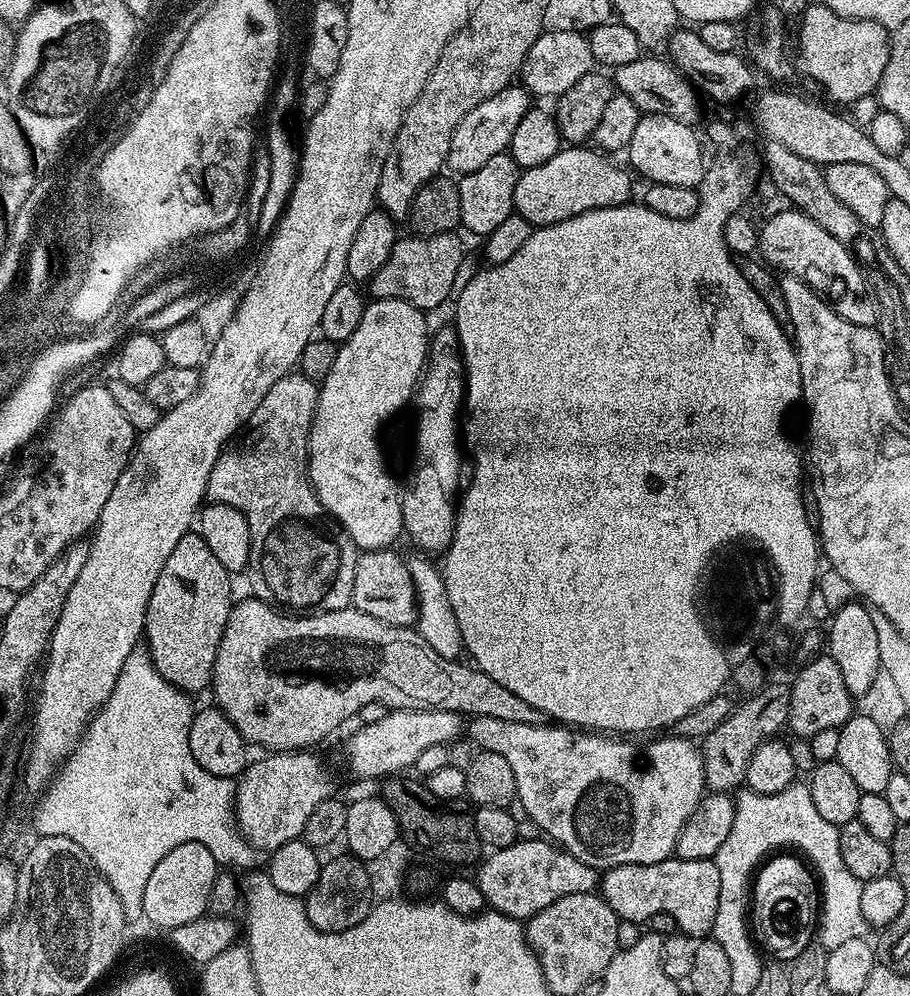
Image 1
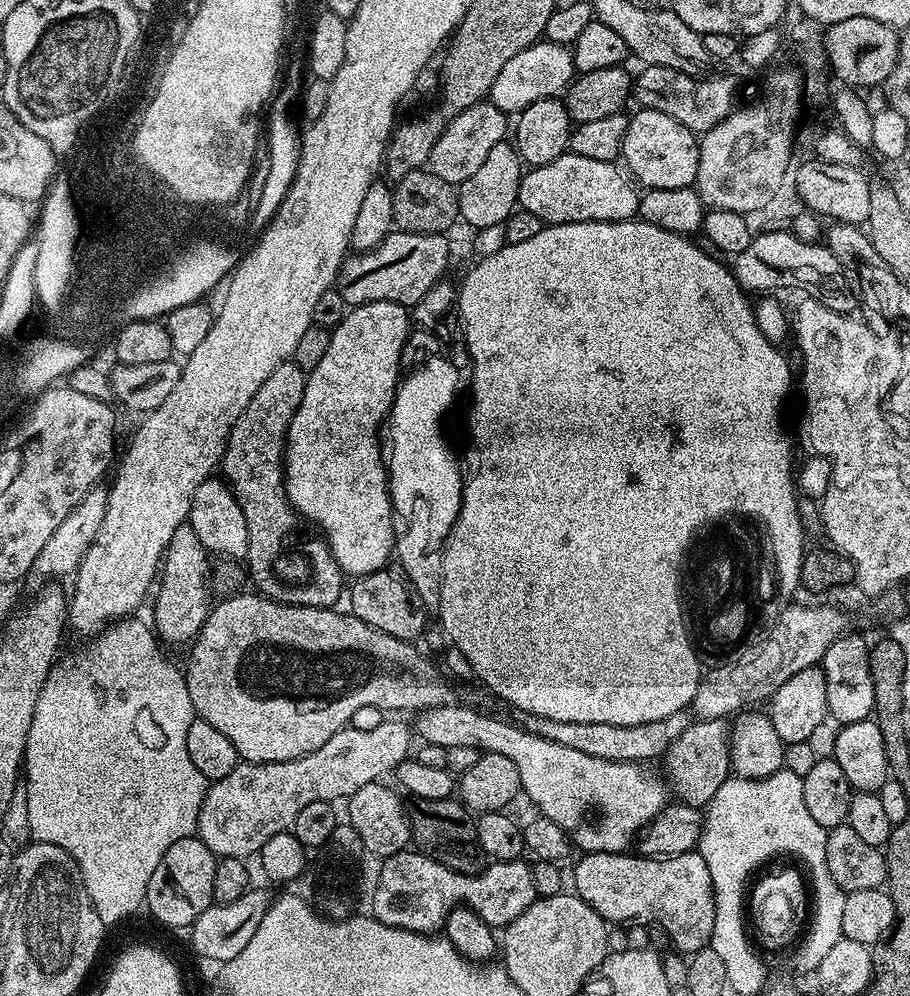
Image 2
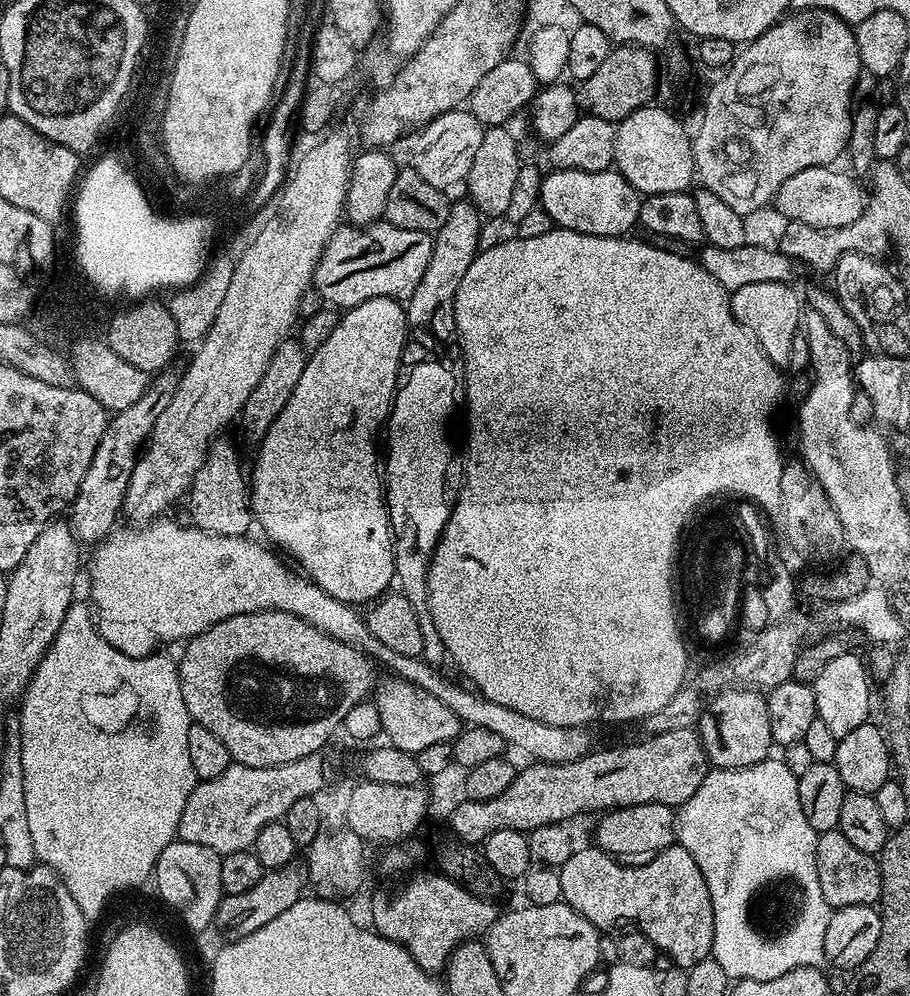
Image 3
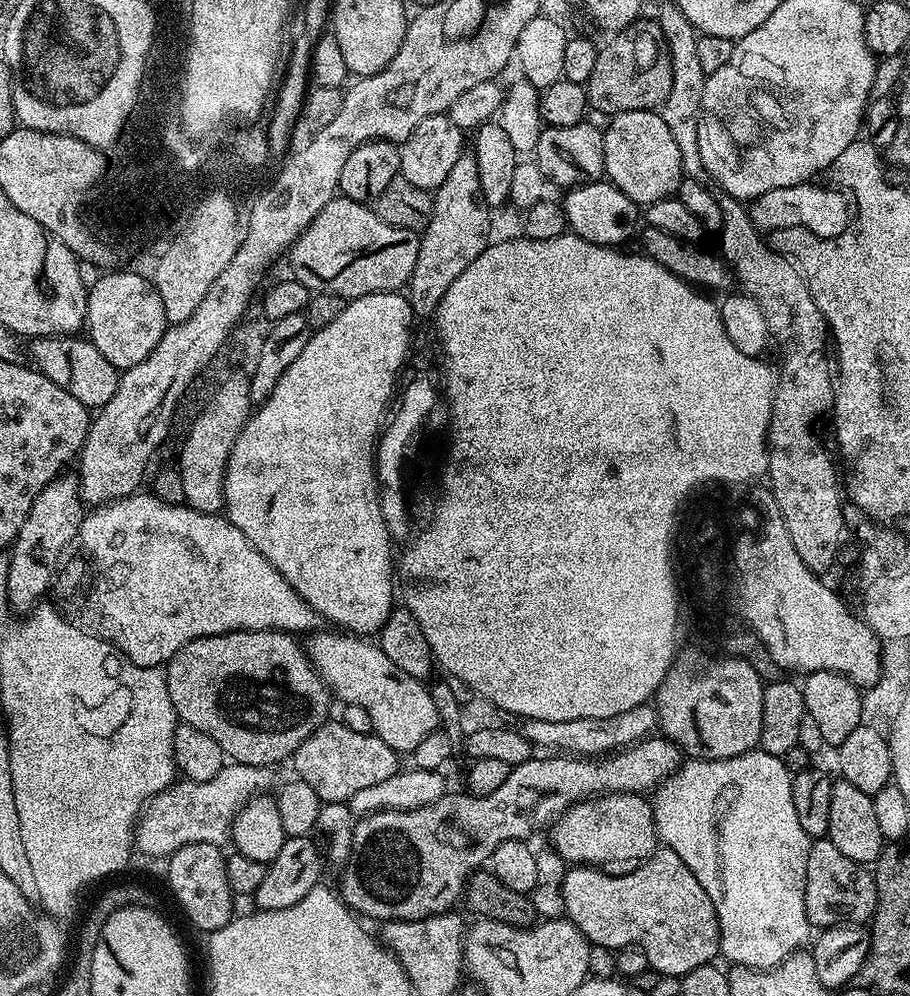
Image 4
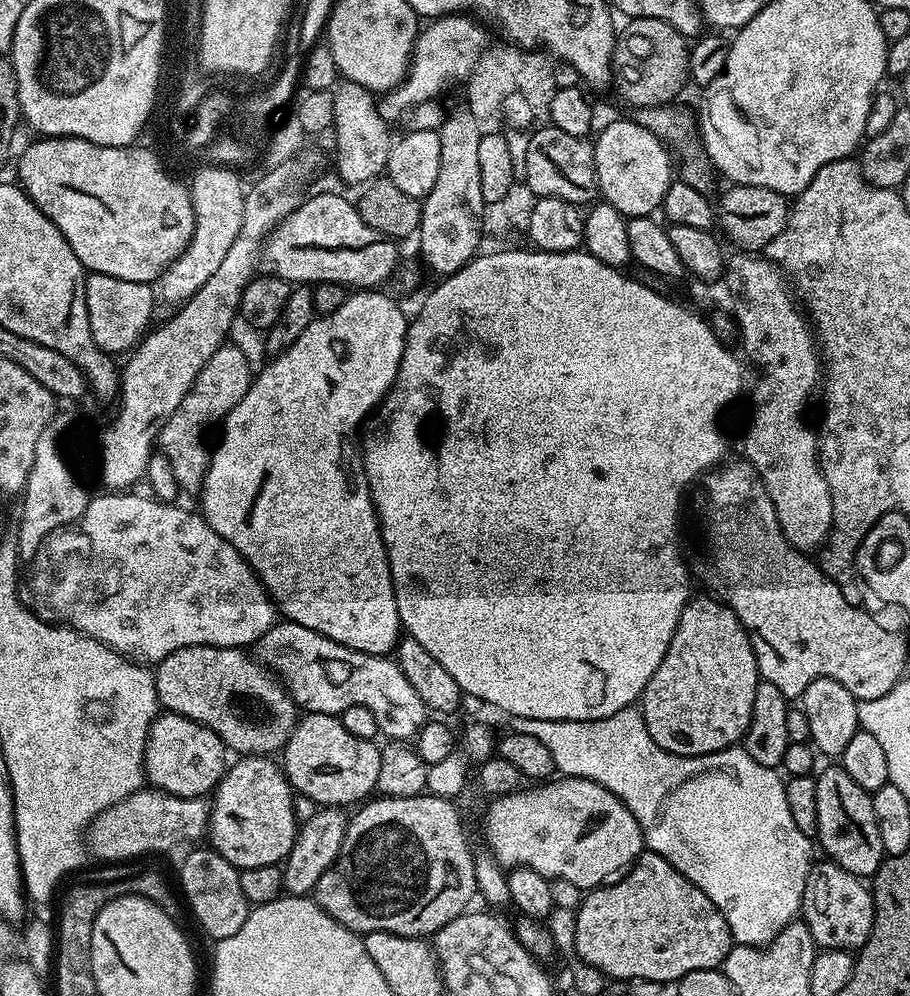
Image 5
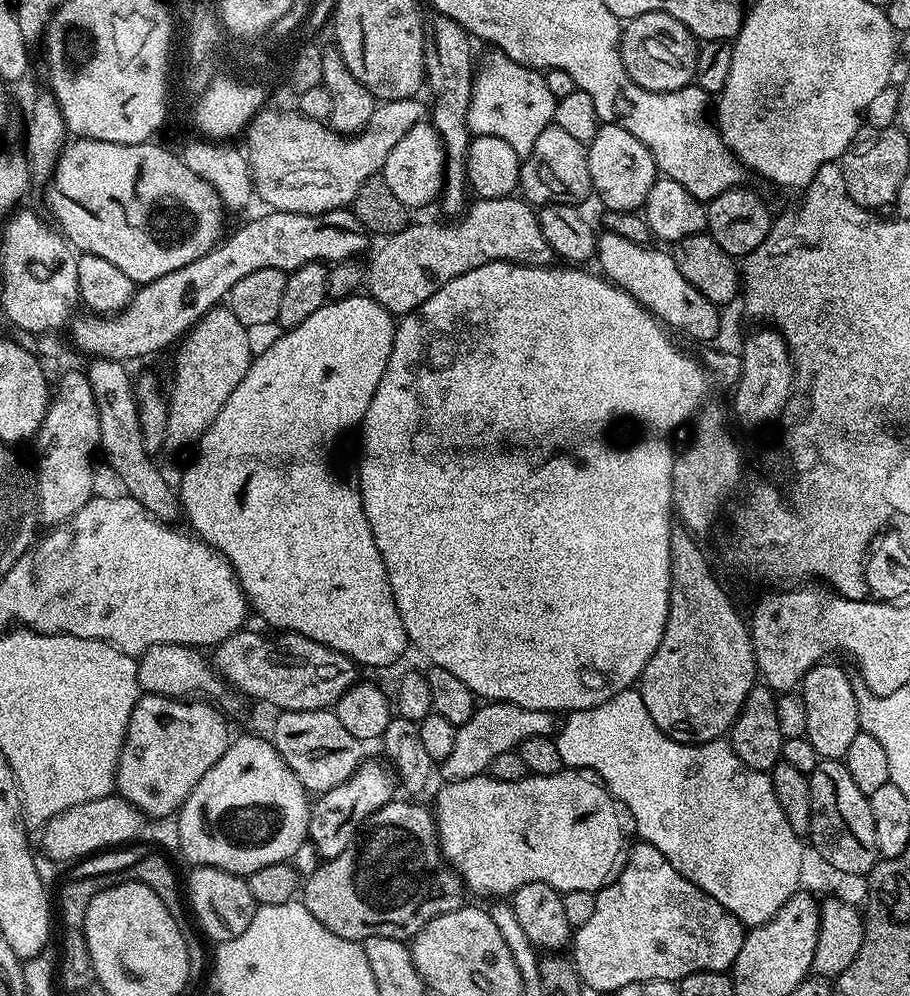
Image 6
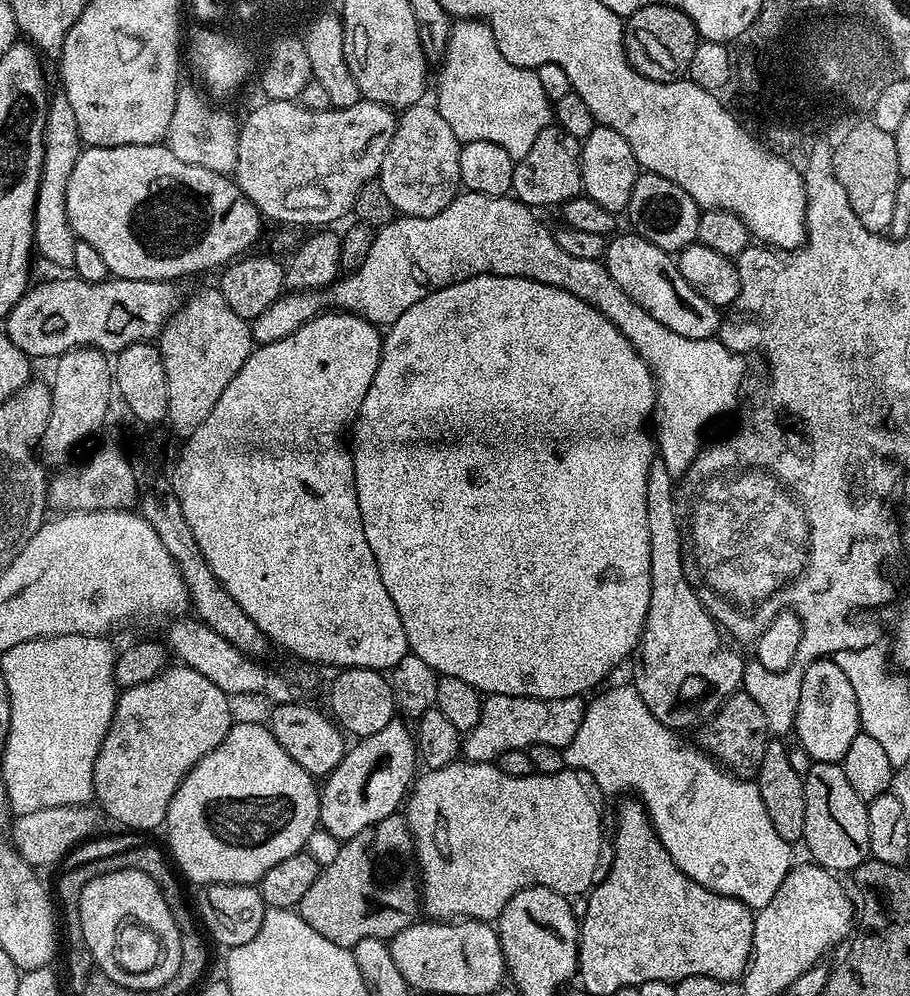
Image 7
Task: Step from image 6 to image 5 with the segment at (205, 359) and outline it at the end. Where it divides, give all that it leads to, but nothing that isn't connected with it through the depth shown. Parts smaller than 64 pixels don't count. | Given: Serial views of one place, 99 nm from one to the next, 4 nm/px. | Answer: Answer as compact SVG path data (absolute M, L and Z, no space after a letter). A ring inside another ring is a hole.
M225 342L202 366L198 378L190 386L186 398L182 398L182 406L170 414L166 426L162 426L158 437L158 448L170 460L171 469L177 479L181 493L199 493L204 486L204 475L210 459L209 445L204 445L204 431L211 424L219 425L225 416L242 402L246 390L254 379L254 368L248 365L248 356L233 342Z

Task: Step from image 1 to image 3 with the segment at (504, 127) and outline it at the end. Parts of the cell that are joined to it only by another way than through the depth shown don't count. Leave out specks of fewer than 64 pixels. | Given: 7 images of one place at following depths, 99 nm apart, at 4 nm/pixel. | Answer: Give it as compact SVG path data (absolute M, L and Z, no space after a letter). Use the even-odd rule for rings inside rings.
M457 110L434 118L423 129L415 133L412 144L410 167L426 178L430 186L452 190L456 183L467 181L470 165L474 162L474 153L482 143L485 125L472 117L471 111Z

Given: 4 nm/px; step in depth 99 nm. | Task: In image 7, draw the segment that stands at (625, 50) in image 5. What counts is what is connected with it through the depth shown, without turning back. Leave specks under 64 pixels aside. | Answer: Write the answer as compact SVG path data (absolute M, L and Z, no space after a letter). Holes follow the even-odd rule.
M654 2L650 6L642 6L632 16L627 17L624 26L624 49L629 62L651 80L678 80L687 77L690 58L694 58L694 50L698 43L698 33L694 22L681 8L666 6L662 2Z

